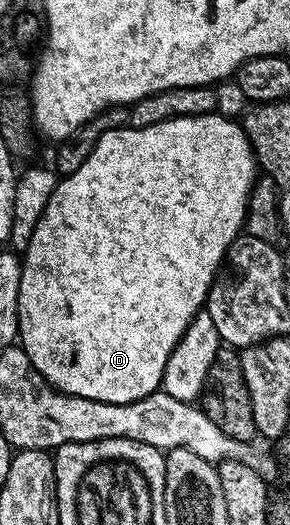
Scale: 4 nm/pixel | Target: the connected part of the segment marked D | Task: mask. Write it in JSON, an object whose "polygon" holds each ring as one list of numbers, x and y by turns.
{"polygon":[[212,112,188,118,167,118,145,128,128,124,118,130,105,131,85,164,81,164,77,172,58,179,55,191,49,196,21,258,23,271,17,292,17,342,29,356,33,368,37,368,37,372,55,390,60,390,62,394,75,394,78,398,101,400,109,404,129,404,156,393,162,387,165,364,173,348,192,319,204,309,203,301,215,282,215,273,219,265,225,262,227,249,244,229,247,200,256,177,257,163,251,150,251,141,247,139,242,125,234,118,227,118,225,114]]}

